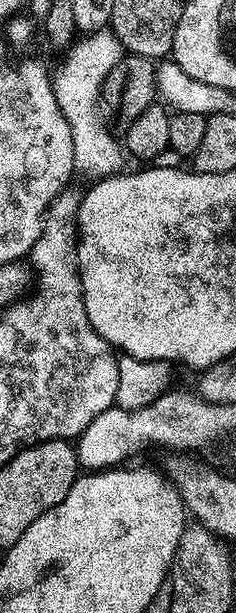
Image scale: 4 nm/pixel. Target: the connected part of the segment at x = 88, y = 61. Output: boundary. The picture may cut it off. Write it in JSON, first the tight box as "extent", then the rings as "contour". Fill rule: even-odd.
{"extent":[52,28,126,177],"contour":[[[110,28],[99,32],[98,39],[80,39],[65,59],[62,70],[55,72],[52,82],[55,99],[64,119],[70,126],[75,168],[91,177],[110,177],[121,170],[123,152],[115,140],[117,138],[101,123],[96,115],[100,107],[101,89],[107,75],[116,63],[126,55],[122,41]],[[98,40],[100,41],[94,41]],[[119,149],[119,151],[118,151]]]}

